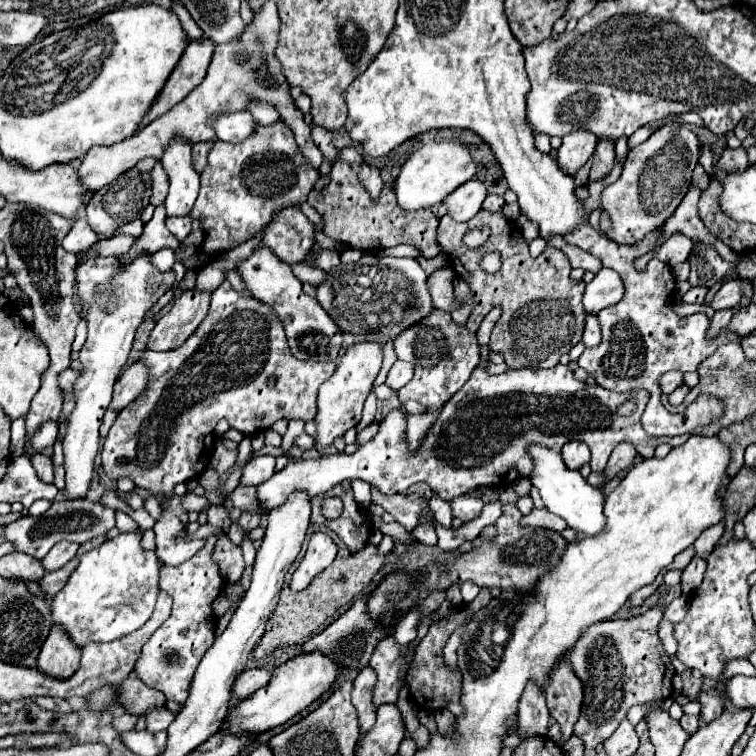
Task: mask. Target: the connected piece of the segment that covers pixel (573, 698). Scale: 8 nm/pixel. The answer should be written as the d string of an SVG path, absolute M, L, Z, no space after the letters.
M560 658L556 668L550 672L550 680L544 688L544 694L550 716L560 724L562 736L568 740L580 716L584 688L578 676L574 676L574 670L570 668L566 658Z

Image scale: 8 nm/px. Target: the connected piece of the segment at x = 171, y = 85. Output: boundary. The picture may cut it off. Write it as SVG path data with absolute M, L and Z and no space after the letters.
M208 36L200 40L190 40L186 54L182 54L178 66L170 74L158 100L148 110L142 126L150 124L152 120L168 112L174 104L178 104L186 96L186 92L192 92L204 80L208 64L212 60L212 52L214 52L214 42L210 42Z

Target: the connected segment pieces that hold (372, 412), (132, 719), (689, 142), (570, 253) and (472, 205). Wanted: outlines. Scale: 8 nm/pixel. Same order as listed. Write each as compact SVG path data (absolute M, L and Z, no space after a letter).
M370 392L363 406L362 418L356 426L356 431L364 429L366 426L375 421L377 410L377 397L374 392Z
M124 712L124 714L120 714L120 716L116 716L116 718L114 718L114 728L116 728L118 732L134 730L136 722L138 722L138 716L134 716L134 714L128 714L128 712Z
M666 122L646 142L628 152L622 176L602 192L602 208L610 214L614 224L608 236L614 242L636 244L674 214L690 188L692 170L698 164L698 148L700 142L694 132L682 124Z
M554 236L548 245L562 250L570 260L570 264L574 269L582 268L585 271L595 274L602 268L602 264L597 257L577 246L566 243L560 236Z
M468 180L466 184L462 184L460 188L456 188L444 202L448 206L448 214L458 220L458 222L466 222L470 220L480 208L482 202L486 198L488 190L486 184L480 180Z

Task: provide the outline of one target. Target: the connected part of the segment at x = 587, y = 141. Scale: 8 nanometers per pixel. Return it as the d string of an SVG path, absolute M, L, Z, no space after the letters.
M572 132L562 138L562 146L558 148L558 166L568 176L574 176L584 162L594 154L596 150L596 136L590 136L590 132Z

